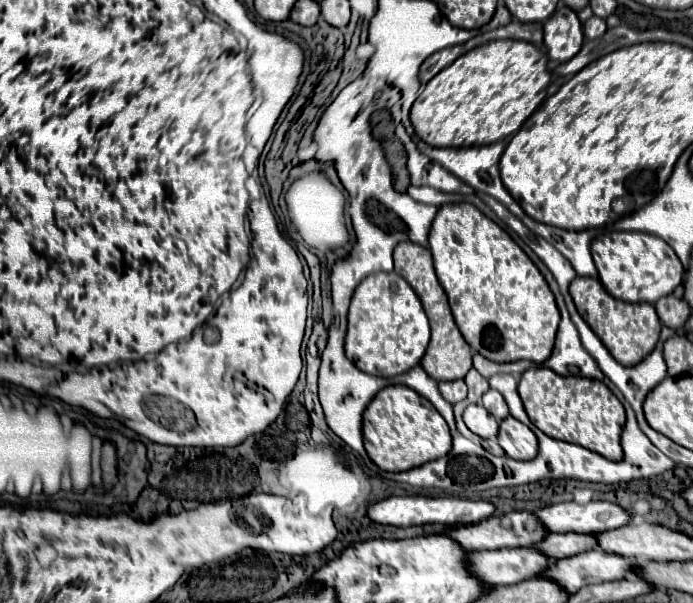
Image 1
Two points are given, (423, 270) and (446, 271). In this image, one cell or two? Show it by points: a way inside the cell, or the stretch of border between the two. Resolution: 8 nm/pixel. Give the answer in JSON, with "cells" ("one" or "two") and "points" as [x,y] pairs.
{"cells":"two","points":[[428,247],[432,254],[437,278],[447,293],[455,322],[463,338],[471,347]]}

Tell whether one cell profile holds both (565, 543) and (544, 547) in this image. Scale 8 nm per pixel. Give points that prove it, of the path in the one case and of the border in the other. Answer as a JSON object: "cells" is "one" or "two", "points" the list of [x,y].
{"cells":"one","points":[[555,547]]}

